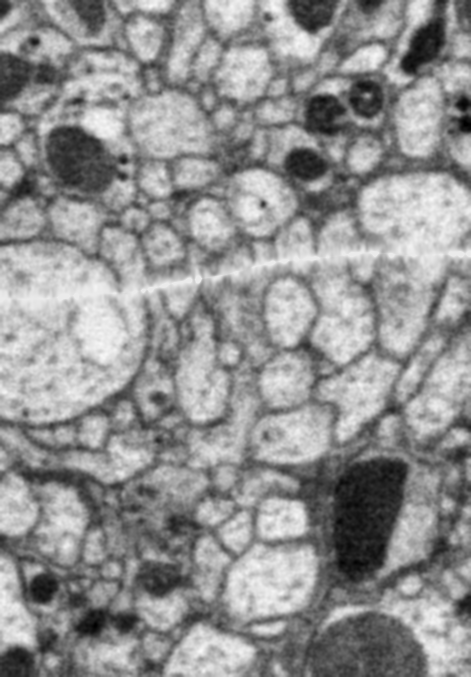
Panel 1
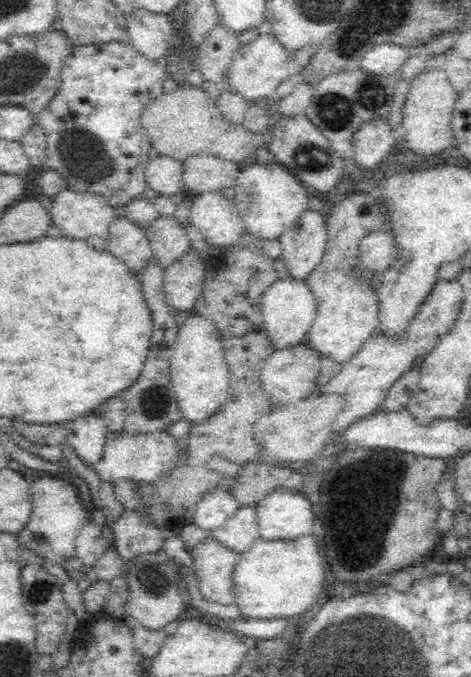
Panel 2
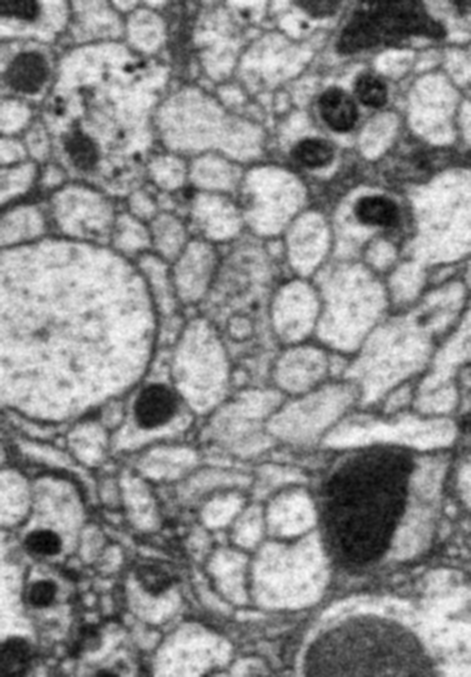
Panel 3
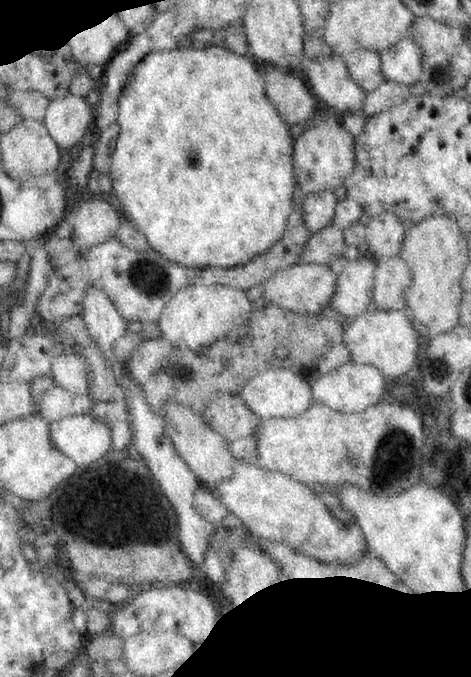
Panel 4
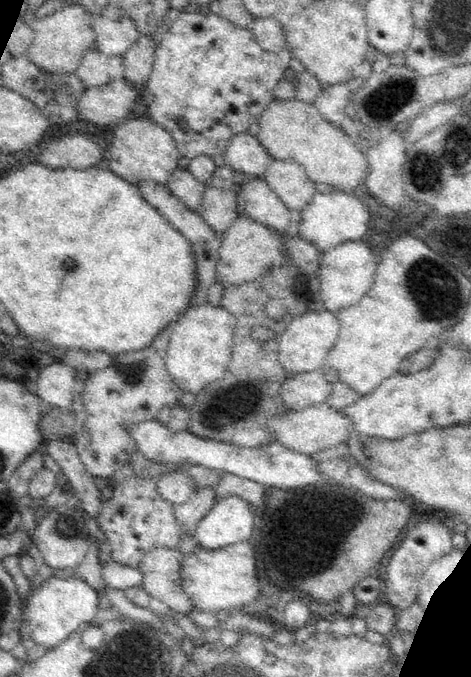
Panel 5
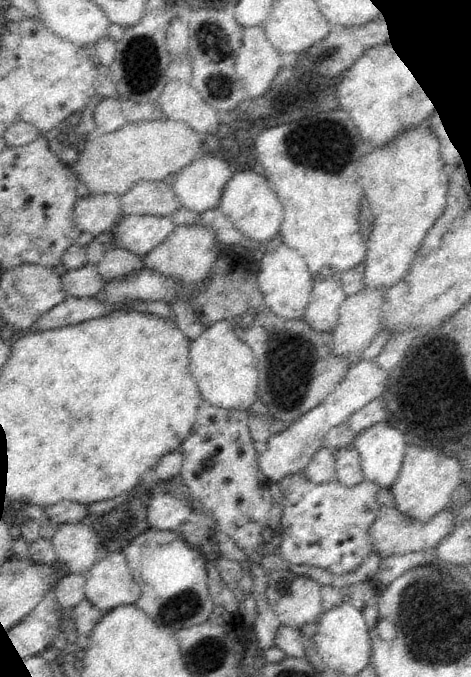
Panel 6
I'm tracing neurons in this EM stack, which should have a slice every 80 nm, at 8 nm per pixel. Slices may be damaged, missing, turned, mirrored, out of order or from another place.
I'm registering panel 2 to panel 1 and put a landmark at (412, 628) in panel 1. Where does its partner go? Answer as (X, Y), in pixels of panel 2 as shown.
(406, 628)

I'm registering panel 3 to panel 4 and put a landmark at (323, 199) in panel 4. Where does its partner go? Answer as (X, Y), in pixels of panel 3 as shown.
(122, 220)

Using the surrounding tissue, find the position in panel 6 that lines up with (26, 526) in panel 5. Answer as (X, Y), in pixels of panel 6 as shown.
(259, 619)

